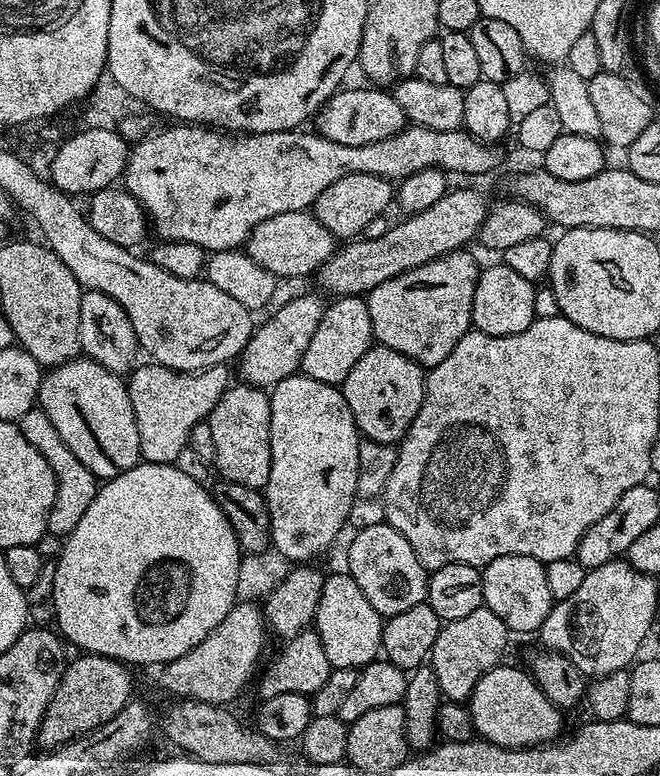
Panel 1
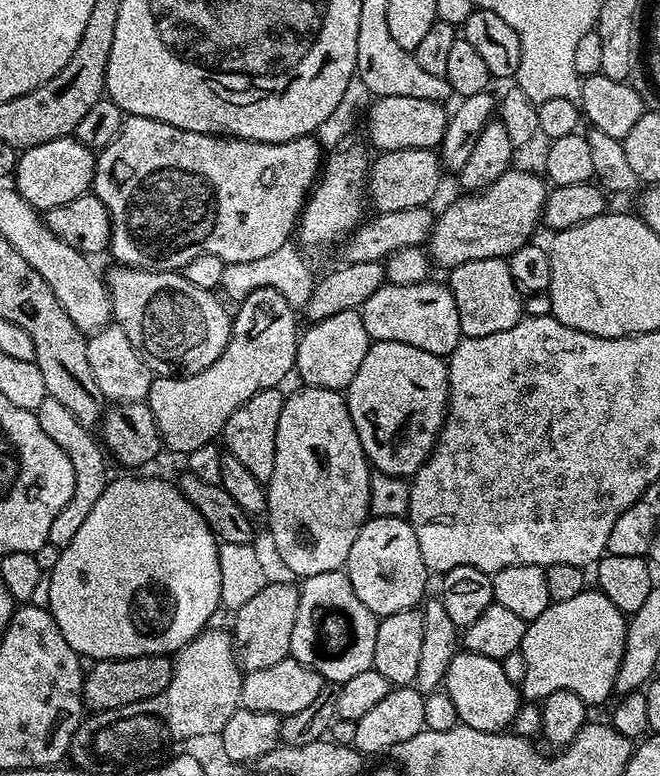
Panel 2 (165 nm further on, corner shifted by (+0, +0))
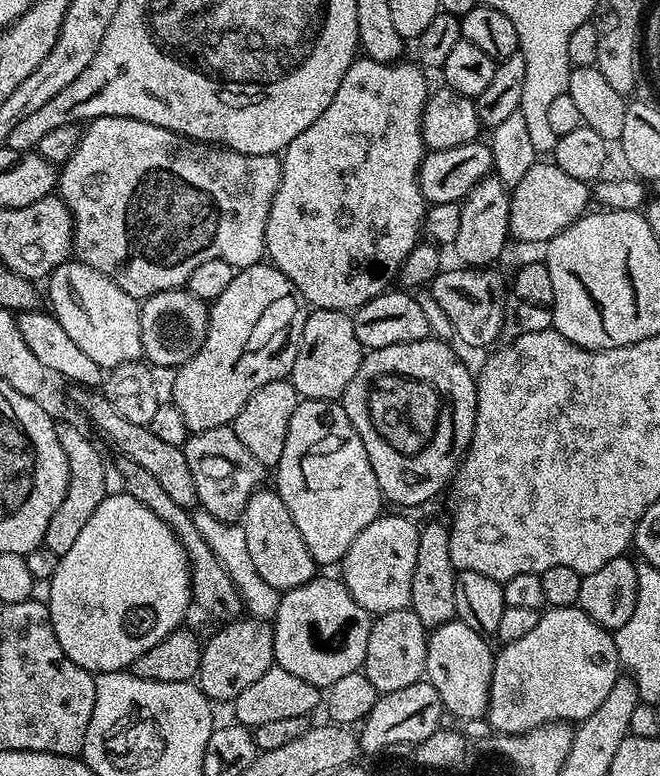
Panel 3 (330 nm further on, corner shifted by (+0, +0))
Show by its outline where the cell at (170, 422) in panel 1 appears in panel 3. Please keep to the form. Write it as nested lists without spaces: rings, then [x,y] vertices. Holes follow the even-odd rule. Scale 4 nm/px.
[[[261,262],[237,271],[230,286],[226,286],[226,290],[222,290],[222,294],[211,301],[208,309],[208,336],[202,346],[186,363],[175,369],[173,375],[176,377],[172,380],[170,402],[178,414],[182,414],[182,422],[186,422],[189,433],[231,425],[254,390],[262,390],[266,382],[283,380],[291,373],[309,311],[309,305],[304,303],[294,282],[290,282],[290,278],[286,278],[282,270],[272,267],[271,263]]]

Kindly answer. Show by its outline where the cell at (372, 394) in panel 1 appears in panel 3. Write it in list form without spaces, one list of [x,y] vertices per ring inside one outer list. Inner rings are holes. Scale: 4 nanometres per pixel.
[[[429,338],[427,340],[415,340],[405,344],[395,344],[385,348],[373,348],[365,355],[364,361],[358,366],[358,374],[350,378],[346,386],[342,403],[354,430],[358,430],[358,438],[362,438],[362,446],[366,446],[366,458],[370,458],[370,466],[374,466],[374,478],[378,478],[381,497],[400,508],[427,505],[440,491],[449,487],[450,481],[464,458],[464,451],[472,441],[472,431],[476,429],[476,376],[456,357],[451,343],[443,340]]]

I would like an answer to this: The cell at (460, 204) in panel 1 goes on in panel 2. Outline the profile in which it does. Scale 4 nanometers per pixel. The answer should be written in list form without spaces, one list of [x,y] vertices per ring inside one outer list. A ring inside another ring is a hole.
[[[513,166],[502,174],[502,178],[489,186],[473,191],[471,194],[460,194],[453,204],[445,206],[435,217],[432,225],[432,236],[426,245],[426,252],[435,263],[440,263],[445,270],[462,266],[462,262],[474,262],[478,258],[498,258],[503,260],[514,254],[524,244],[533,239],[532,236],[542,224],[544,205],[548,203],[550,188],[543,175],[535,176],[532,172],[523,172],[519,166]]]

